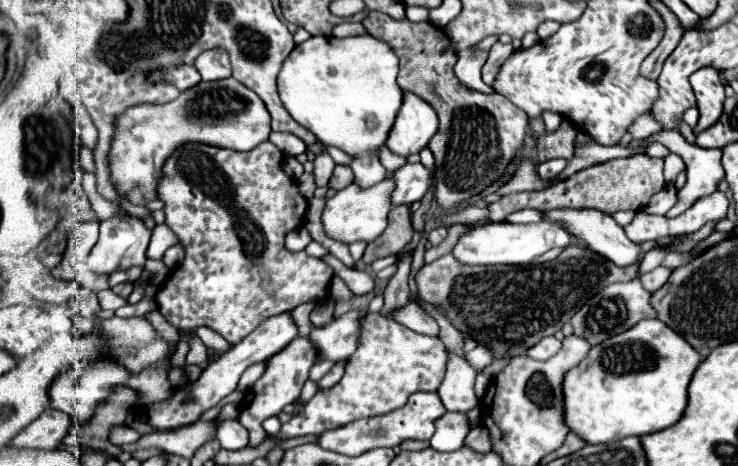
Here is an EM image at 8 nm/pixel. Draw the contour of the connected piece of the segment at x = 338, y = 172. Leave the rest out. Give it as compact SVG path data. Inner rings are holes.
M335 166L333 176L329 180L329 188L335 190L343 190L345 186L349 186L353 182L353 170L349 166Z

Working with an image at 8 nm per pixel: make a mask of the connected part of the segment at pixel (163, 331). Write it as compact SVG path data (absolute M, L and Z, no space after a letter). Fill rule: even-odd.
M157 310L147 312L145 318L147 318L147 322L151 322L151 326L155 328L157 336L171 346L171 354L173 354L175 352L175 346L177 346L177 340L179 340L179 330L175 326L171 326Z

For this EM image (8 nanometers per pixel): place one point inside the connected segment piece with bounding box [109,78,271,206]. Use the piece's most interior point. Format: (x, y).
(225, 113)

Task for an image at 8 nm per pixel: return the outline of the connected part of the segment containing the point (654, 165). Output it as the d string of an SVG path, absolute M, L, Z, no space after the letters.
M637 154L623 160L609 160L605 164L597 164L585 168L567 180L553 184L551 188L539 192L517 192L503 196L501 200L487 206L489 222L499 222L507 214L523 208L533 210L551 210L551 208L595 208L605 214L613 214L619 210L641 210L649 204L649 198L667 186L663 178L663 158L651 158L647 154Z

